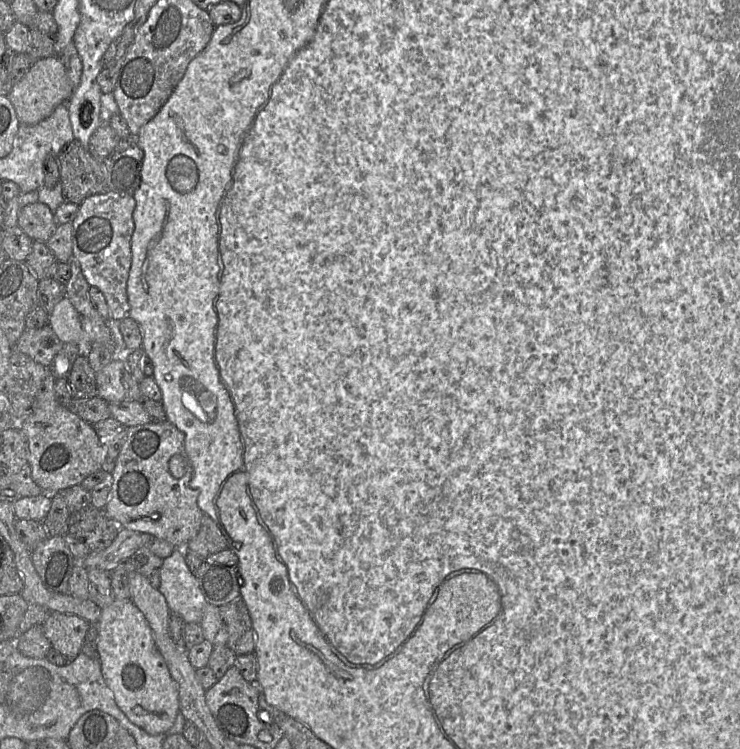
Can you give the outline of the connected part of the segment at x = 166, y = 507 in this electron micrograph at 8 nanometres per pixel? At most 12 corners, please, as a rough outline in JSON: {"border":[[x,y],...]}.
{"border":[[127,427],[105,507],[184,548],[201,526],[185,434]]}

